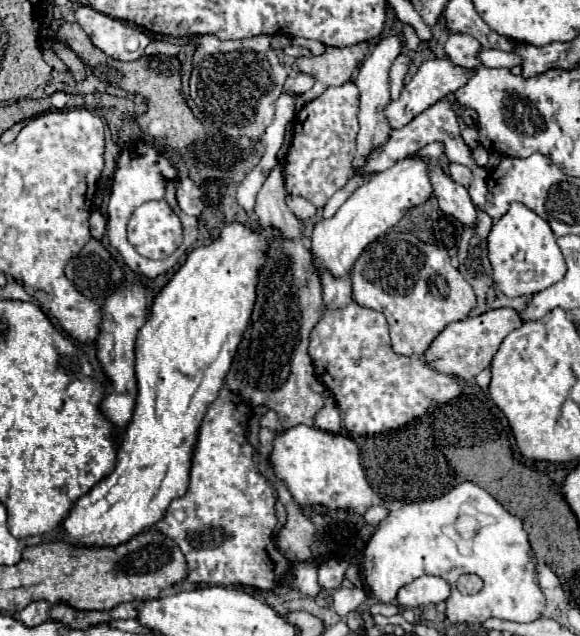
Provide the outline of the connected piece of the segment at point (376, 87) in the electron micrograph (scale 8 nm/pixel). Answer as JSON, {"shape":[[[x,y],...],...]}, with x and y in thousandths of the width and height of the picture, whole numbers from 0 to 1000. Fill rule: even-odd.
{"shape":[[[669,57],[662,63],[655,63],[648,69],[648,75],[641,79],[641,85],[624,97],[621,113],[614,119],[614,135],[621,142],[621,176],[617,176],[617,189],[621,189],[621,208],[617,208],[617,226],[614,226],[614,245],[607,252],[607,261],[614,267],[628,264],[638,239],[652,230],[662,230],[672,217],[672,195],[666,189],[662,170],[672,164],[672,104],[683,94],[683,88],[693,82],[693,63],[686,57]]]}

